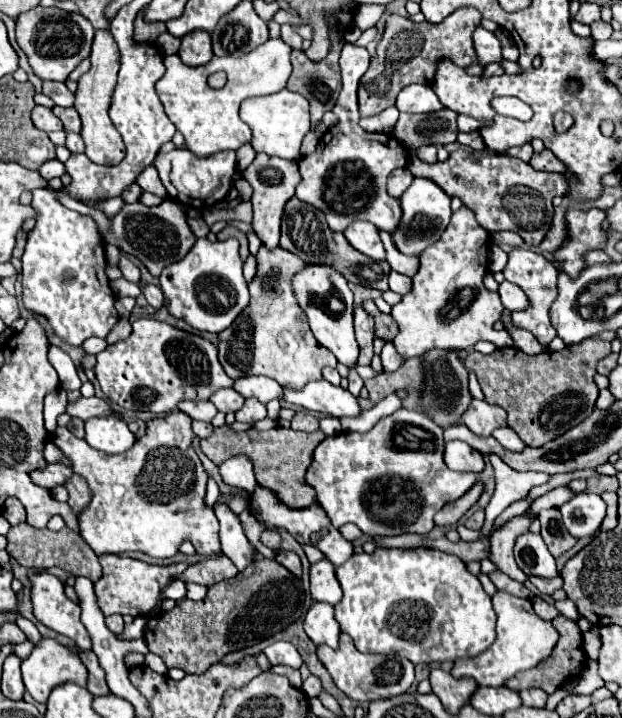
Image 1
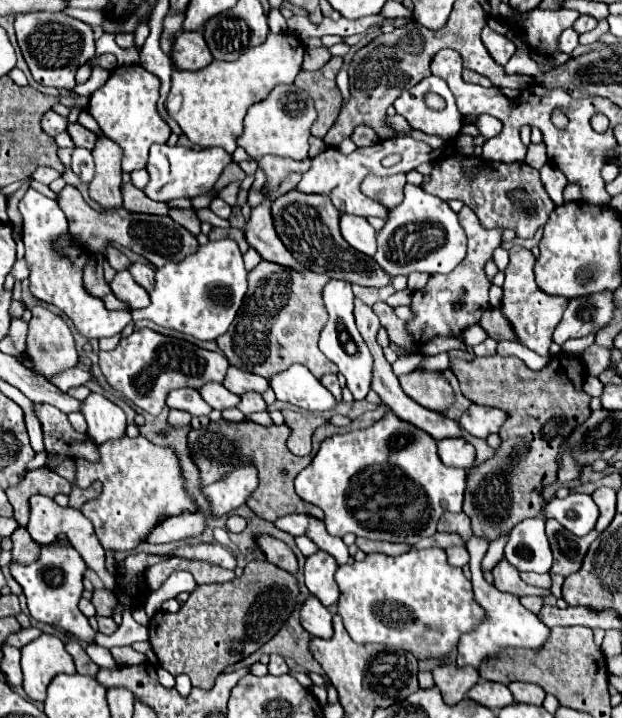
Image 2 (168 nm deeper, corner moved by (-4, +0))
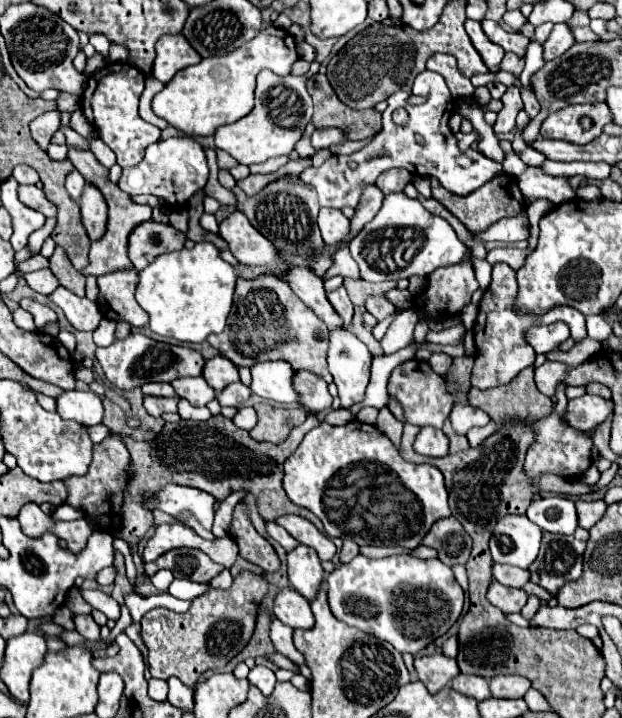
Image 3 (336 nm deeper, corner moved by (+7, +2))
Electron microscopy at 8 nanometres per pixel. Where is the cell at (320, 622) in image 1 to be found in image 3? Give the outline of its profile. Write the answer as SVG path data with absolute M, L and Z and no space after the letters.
M292 587L282 589L274 599L274 615L292 629L310 629L314 625L310 603Z

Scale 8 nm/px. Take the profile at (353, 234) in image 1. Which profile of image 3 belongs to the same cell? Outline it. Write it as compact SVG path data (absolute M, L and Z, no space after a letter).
M322 207L318 215L318 227L326 245L346 245L350 239L350 219L340 209Z

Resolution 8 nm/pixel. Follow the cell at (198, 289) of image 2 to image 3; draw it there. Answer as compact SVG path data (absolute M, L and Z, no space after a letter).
M200 241L192 249L180 249L174 253L164 253L156 257L146 269L138 271L138 289L136 289L136 301L140 307L150 315L148 327L162 335L162 337L174 337L178 341L186 343L202 343L208 335L220 333L226 327L226 317L232 309L232 295L234 295L234 283L236 283L236 271L230 263L222 261L220 249L216 245L210 245L210 241Z

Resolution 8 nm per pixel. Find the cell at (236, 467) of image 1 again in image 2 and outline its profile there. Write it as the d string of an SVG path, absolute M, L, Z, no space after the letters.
M245 463L243 467L237 467L235 471L231 471L227 479L207 485L201 491L209 503L209 509L207 509L209 515L213 519L219 519L235 511L239 505L243 505L247 495L251 495L255 487L257 487L255 465Z

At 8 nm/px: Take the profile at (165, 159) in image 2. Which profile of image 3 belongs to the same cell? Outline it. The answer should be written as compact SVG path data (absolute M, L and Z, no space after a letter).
M172 137L166 141L156 141L148 145L144 159L136 167L128 167L122 171L118 187L128 195L158 195L166 199L168 207L186 205L188 199L206 185L208 181L208 165L206 153L200 143L192 137Z

